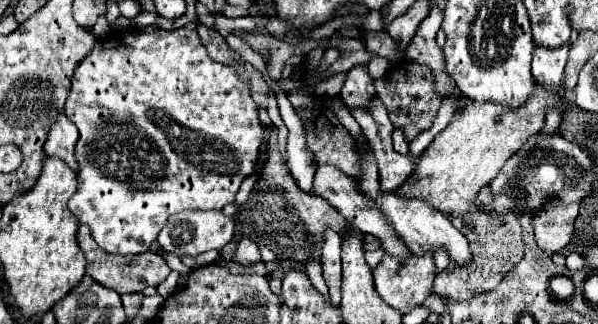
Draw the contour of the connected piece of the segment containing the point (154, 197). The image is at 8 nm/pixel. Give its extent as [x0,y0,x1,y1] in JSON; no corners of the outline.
[65,22,265,254]

